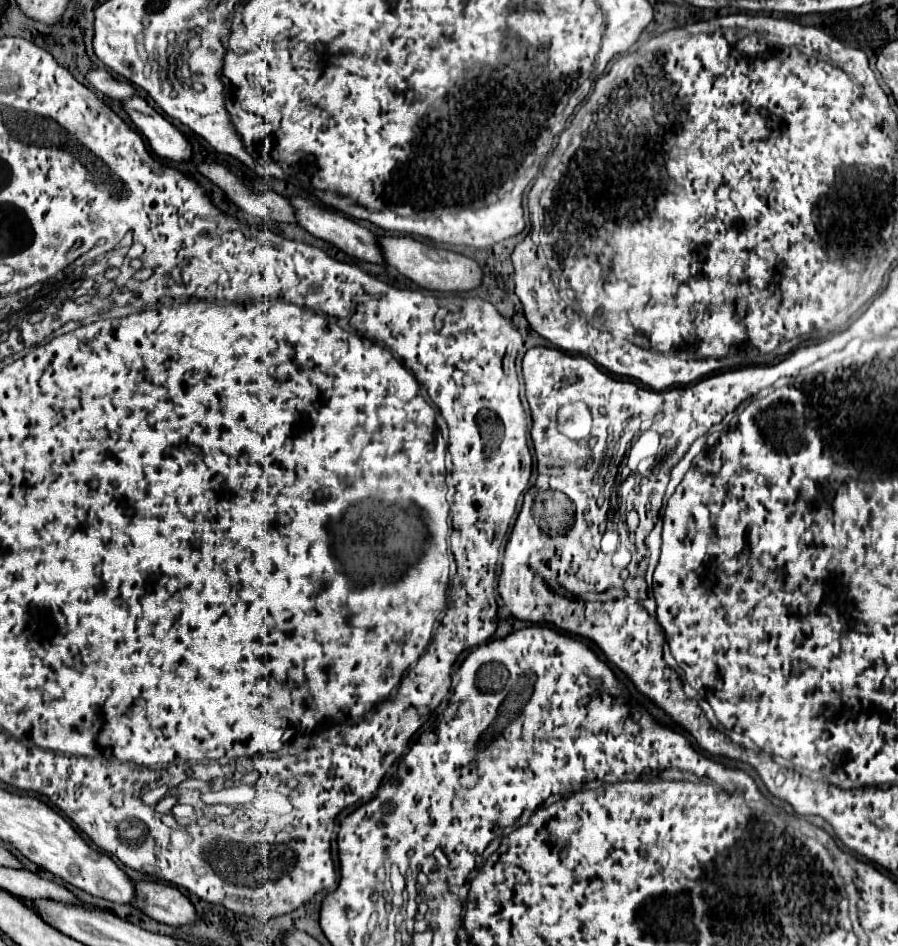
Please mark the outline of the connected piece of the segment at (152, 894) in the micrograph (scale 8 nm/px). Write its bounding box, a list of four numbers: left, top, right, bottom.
[133,882,199,926]

